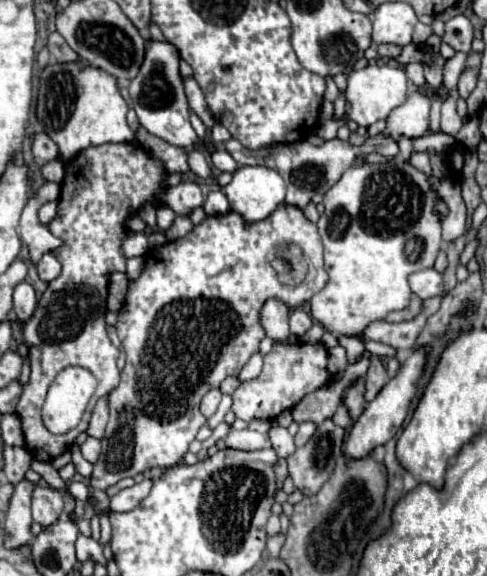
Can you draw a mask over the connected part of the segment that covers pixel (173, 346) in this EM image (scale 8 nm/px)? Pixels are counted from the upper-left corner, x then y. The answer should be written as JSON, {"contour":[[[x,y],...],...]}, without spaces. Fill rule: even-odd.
{"contour":[[[279,205],[267,219],[259,221],[259,223],[253,223],[253,225],[245,225],[241,215],[237,213],[225,213],[225,215],[213,215],[213,217],[207,217],[201,225],[197,225],[193,229],[193,235],[185,235],[185,239],[177,239],[177,243],[167,243],[163,247],[155,247],[151,249],[147,255],[145,255],[145,271],[143,275],[137,279],[137,281],[131,281],[129,283],[129,291],[127,291],[127,297],[125,297],[125,309],[123,313],[119,313],[119,319],[117,319],[117,335],[121,339],[121,347],[127,355],[127,363],[121,371],[121,383],[117,385],[117,389],[113,389],[109,393],[109,411],[111,411],[111,417],[109,417],[109,423],[107,423],[107,429],[105,429],[105,437],[101,439],[103,447],[101,447],[101,455],[99,455],[99,461],[93,465],[93,473],[91,473],[91,487],[93,489],[107,489],[111,485],[115,485],[117,481],[125,479],[125,477],[135,477],[137,473],[143,473],[151,467],[171,467],[179,461],[183,461],[187,449],[189,449],[189,443],[195,439],[199,427],[203,427],[207,423],[207,419],[201,415],[199,411],[199,401],[201,397],[213,389],[213,387],[219,387],[219,383],[225,379],[225,377],[237,377],[239,371],[243,369],[243,365],[249,361],[249,357],[253,353],[259,351],[259,341],[265,337],[265,331],[261,327],[261,321],[259,321],[259,313],[261,313],[261,307],[265,305],[267,299],[279,299],[283,301],[289,309],[295,309],[303,303],[307,303],[317,291],[321,291],[327,283],[327,271],[323,267],[323,245],[321,245],[321,237],[317,233],[317,225],[311,223],[303,211],[299,207],[293,207],[293,205]],[[279,245],[299,245],[301,251],[303,251],[303,257],[309,259],[309,275],[303,283],[295,285],[295,287],[289,287],[289,285],[283,285],[277,281],[275,277],[275,269],[269,265],[269,259],[271,255],[275,253],[275,247]]]}

